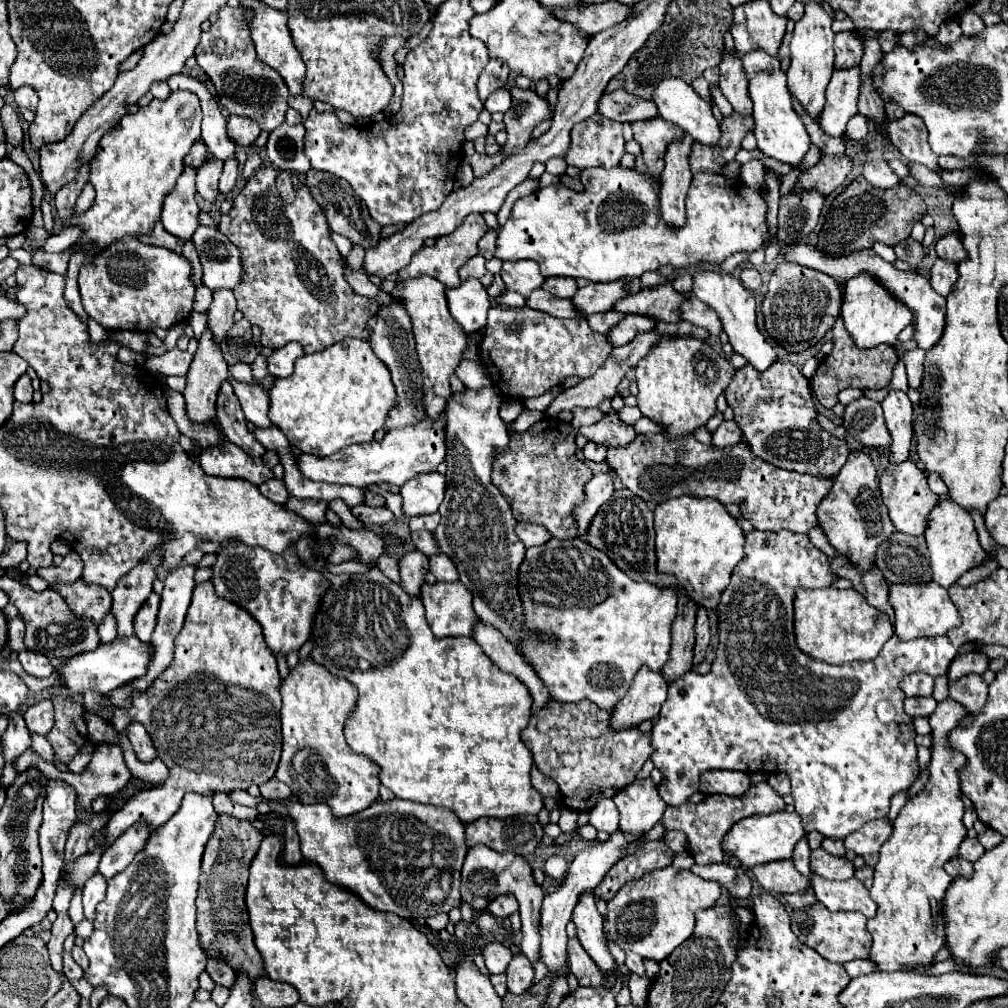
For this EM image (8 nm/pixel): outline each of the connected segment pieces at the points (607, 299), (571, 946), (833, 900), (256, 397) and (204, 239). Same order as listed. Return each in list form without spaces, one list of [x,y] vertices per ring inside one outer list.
[[[624,278],[618,282],[590,282],[584,288],[578,288],[572,302],[584,312],[606,312],[626,296],[632,296],[642,290],[640,278]]]
[[[578,938],[568,940],[568,966],[570,966],[570,974],[576,976],[580,986],[612,988],[616,980],[622,976],[622,968],[612,972],[602,972],[588,956],[588,952],[582,948]]]
[[[812,874],[810,882],[814,886],[818,900],[832,912],[852,910],[862,912],[866,918],[872,918],[876,914],[878,908],[876,902],[870,898],[866,886],[856,878],[844,882],[832,882],[832,880],[820,880],[820,876]]]
[[[228,378],[228,382],[234,386],[234,394],[240,400],[246,420],[254,422],[256,428],[272,428],[274,424],[268,418],[268,408],[270,408],[268,394],[264,390],[260,390],[258,386],[248,386],[248,384],[236,382],[232,378]]]
[[[200,226],[192,236],[198,256],[202,260],[202,282],[210,290],[234,290],[242,284],[244,278],[244,262],[240,258],[240,250],[218,230]]]

